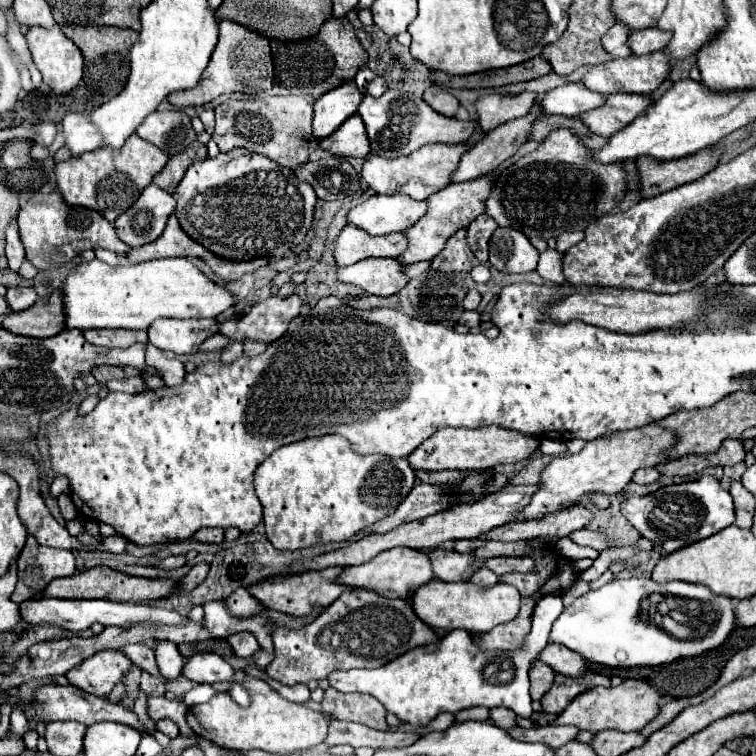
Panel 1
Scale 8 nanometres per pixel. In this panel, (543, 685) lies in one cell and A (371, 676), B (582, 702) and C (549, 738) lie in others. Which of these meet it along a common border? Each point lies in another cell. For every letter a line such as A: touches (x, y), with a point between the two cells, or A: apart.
A: touches (528, 680)
B: apart
C: apart

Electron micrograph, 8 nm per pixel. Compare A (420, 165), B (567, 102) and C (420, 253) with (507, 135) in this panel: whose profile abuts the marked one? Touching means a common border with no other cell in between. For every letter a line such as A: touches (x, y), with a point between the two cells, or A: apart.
A: touches (457, 164)
B: touches (539, 107)
C: touches (470, 180)

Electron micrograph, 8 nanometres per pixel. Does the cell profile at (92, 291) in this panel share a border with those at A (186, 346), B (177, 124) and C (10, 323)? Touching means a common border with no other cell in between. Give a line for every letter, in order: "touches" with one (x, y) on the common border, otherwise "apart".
A: touches (180, 318)
B: apart
C: touches (62, 307)

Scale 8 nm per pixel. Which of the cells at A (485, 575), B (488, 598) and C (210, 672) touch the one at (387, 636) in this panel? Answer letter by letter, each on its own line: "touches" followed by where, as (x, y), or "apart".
A: apart
B: touches (420, 618)
C: apart

